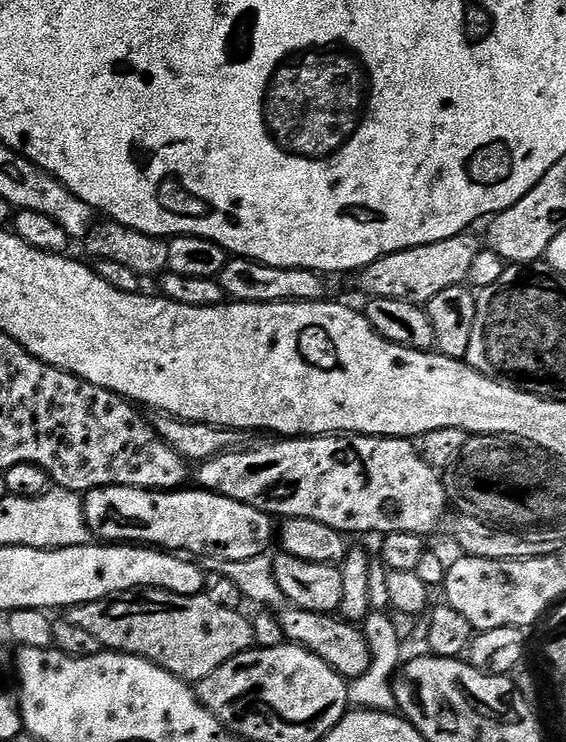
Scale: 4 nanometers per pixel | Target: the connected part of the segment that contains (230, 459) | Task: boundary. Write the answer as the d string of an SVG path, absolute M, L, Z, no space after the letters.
M333 434L331 436L302 436L299 438L272 438L269 444L260 444L257 448L245 447L243 450L229 450L221 452L212 460L203 461L199 465L200 473L195 473L194 480L197 480L199 487L205 492L213 492L219 496L225 496L231 500L242 502L246 506L254 506L258 510L268 513L273 518L310 518L314 522L322 522L334 530L345 534L351 532L405 532L406 534L418 534L425 538L431 537L437 531L436 528L445 519L444 511L450 507L445 481L441 473L435 472L422 458L418 458L416 445L411 439L397 438L395 436L362 436L359 434Z

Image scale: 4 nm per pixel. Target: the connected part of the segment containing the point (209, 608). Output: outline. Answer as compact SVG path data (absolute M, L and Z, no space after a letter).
M138 588L131 592L119 592L117 596L77 604L76 607L67 609L66 619L74 622L74 626L79 626L81 630L94 634L101 649L141 656L162 666L162 670L174 674L180 680L198 682L206 678L206 674L214 674L214 670L218 670L222 662L230 662L230 658L253 647L252 621L243 614L240 610L218 606L206 594L183 596L164 592L160 588Z

